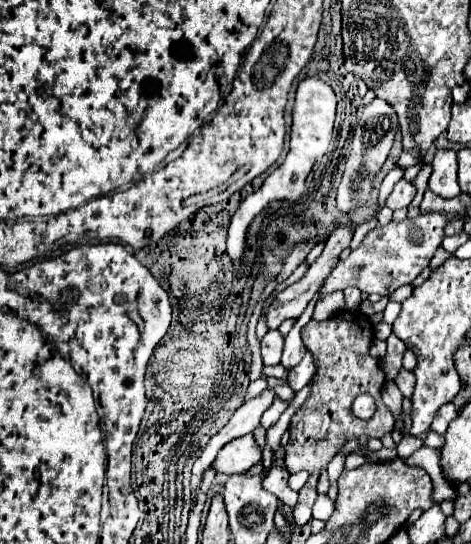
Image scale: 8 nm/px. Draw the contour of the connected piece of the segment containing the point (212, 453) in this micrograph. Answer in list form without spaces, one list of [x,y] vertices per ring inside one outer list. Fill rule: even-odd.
[[[265,389],[259,397],[243,403],[235,411],[235,415],[229,419],[229,423],[217,435],[213,435],[209,439],[207,447],[201,451],[201,455],[197,457],[197,461],[193,463],[193,469],[191,469],[191,501],[193,503],[197,501],[197,491],[199,491],[201,483],[203,483],[203,473],[215,461],[219,449],[223,445],[227,445],[229,441],[251,433],[259,425],[259,419],[263,415],[263,411],[273,403],[273,399],[275,399],[275,393],[271,389]]]

